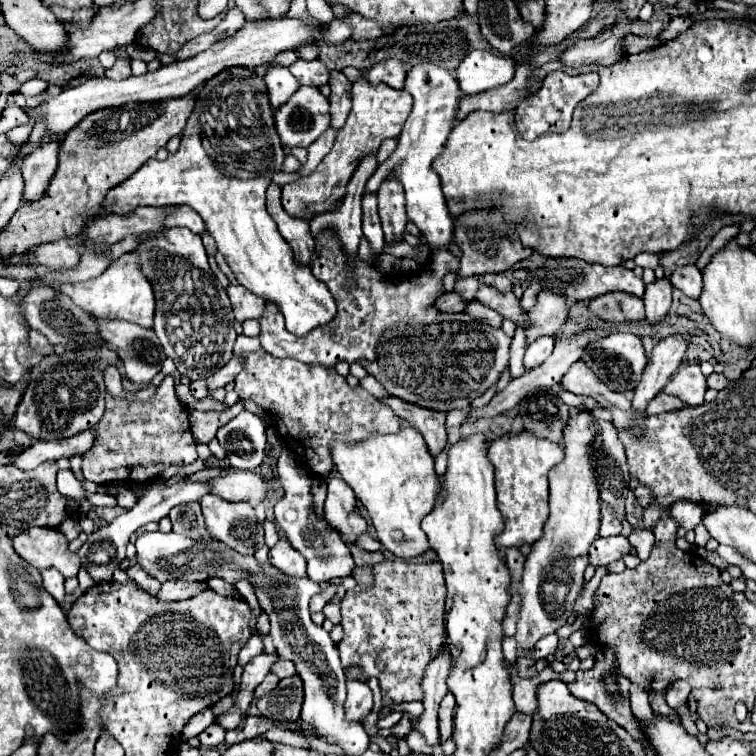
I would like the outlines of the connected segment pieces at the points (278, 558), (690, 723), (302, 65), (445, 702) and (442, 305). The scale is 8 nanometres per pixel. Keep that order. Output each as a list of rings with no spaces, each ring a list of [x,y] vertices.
[[[280,538],[278,544],[274,548],[270,548],[268,560],[274,568],[278,568],[286,576],[296,576],[296,578],[306,576],[306,560],[304,560],[304,556],[300,556],[298,550],[294,550],[288,544],[288,540]]]
[[[686,702],[686,705],[677,708],[676,711],[680,716],[681,724],[685,728],[685,730],[689,734],[692,734],[692,736],[697,737],[698,729],[696,727],[695,721],[693,721],[691,718],[691,712],[688,706],[688,702]]]
[[[298,60],[296,64],[290,66],[290,72],[300,84],[322,86],[328,82],[330,70],[320,60]]]
[[[446,692],[440,704],[440,736],[446,742],[452,736],[452,712],[454,712],[454,696]]]
[[[444,292],[438,300],[436,300],[436,310],[440,310],[440,312],[462,312],[464,308],[466,308],[466,302],[460,298],[460,296],[456,296],[454,292]]]

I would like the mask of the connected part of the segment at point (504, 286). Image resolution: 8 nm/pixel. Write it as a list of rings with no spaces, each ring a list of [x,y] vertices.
[[[488,274],[488,276],[482,276],[482,282],[494,286],[500,292],[508,292],[512,288],[512,282],[506,274]]]

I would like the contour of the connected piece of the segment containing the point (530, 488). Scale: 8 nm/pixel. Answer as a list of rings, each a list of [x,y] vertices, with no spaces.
[[[530,432],[518,436],[500,436],[488,446],[488,460],[496,472],[496,496],[498,510],[504,518],[504,530],[496,536],[498,548],[520,548],[522,544],[534,544],[544,534],[548,518],[548,472],[560,464],[564,450],[560,444],[540,440]]]

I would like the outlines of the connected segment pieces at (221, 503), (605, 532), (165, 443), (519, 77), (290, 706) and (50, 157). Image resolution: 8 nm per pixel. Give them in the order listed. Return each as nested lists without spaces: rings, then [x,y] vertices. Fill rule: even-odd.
[[[214,494],[202,496],[200,506],[210,534],[236,552],[248,556],[264,546],[264,528],[256,520],[252,506],[228,502]]]
[[[604,514],[600,524],[600,536],[614,536],[622,532],[622,524],[614,514]]]
[[[166,376],[158,386],[158,392],[148,402],[128,404],[124,400],[112,400],[106,396],[106,412],[96,426],[96,440],[92,450],[82,456],[82,474],[96,484],[108,484],[114,480],[128,480],[128,472],[134,466],[148,464],[190,464],[198,460],[198,442],[190,432],[188,412],[180,404],[174,392],[174,378]],[[144,412],[144,416],[132,416]]]
[[[516,64],[516,80],[504,84],[504,88],[494,88],[492,92],[482,92],[480,96],[462,96],[458,118],[464,118],[474,110],[502,112],[516,108],[518,100],[528,90],[528,76],[532,76],[532,68],[528,64]]]
[[[298,674],[284,678],[278,686],[258,700],[258,710],[270,720],[292,720],[298,722],[304,702],[304,682]]]
[[[58,142],[40,144],[36,150],[32,150],[28,156],[22,158],[26,200],[38,200],[38,196],[44,194],[44,188],[48,186],[52,172],[56,172],[56,164],[58,164]]]

